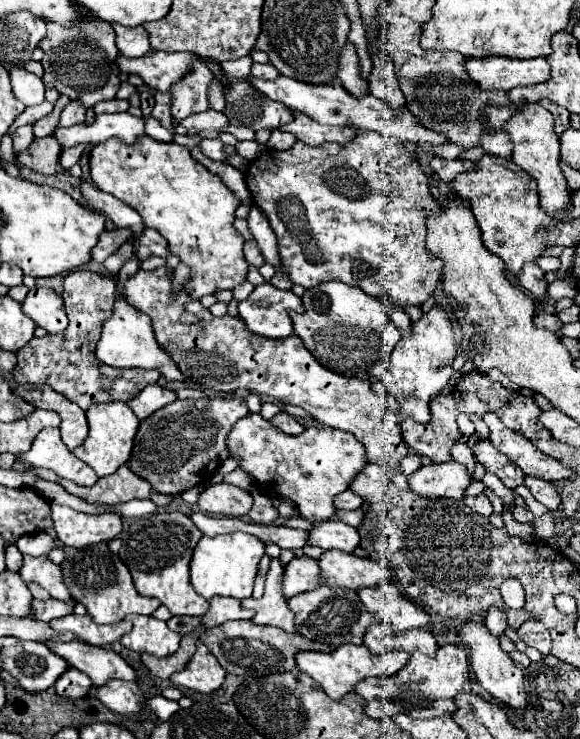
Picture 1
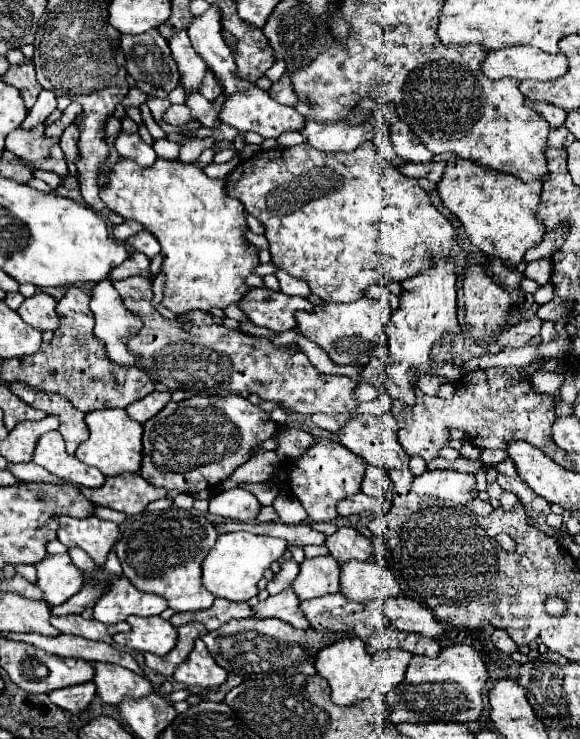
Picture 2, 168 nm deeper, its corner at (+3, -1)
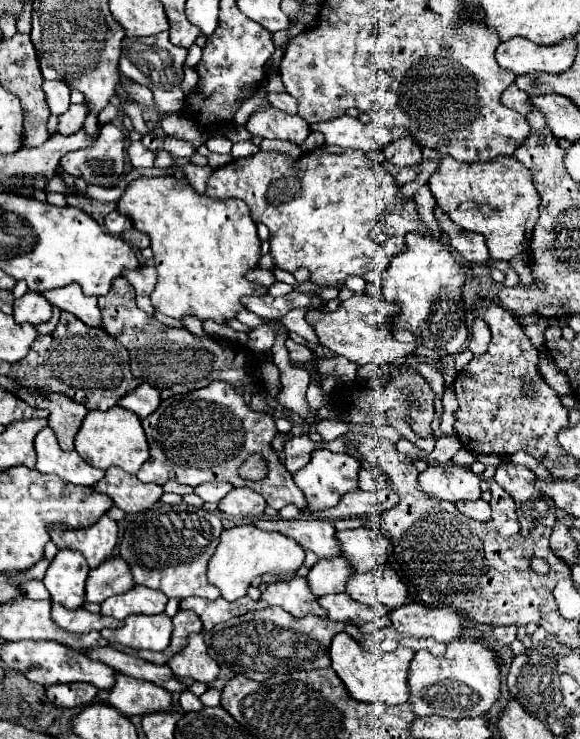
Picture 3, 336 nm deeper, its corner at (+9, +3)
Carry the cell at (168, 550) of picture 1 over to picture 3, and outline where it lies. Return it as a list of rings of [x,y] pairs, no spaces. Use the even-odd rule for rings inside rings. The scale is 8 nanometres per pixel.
[[[157,502],[149,510],[133,514],[119,544],[119,552],[131,568],[135,584],[143,584],[155,590],[161,590],[167,598],[189,598],[201,596],[215,600],[221,594],[215,586],[209,584],[205,570],[207,560],[219,544],[223,532],[221,520],[203,508],[187,506],[179,502],[175,506]]]

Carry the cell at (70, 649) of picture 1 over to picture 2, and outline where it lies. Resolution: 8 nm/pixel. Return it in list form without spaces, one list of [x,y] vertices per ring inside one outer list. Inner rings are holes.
[[[95,662],[93,666],[95,666],[97,694],[105,704],[119,706],[127,698],[135,700],[135,698],[145,698],[147,694],[153,694],[151,682],[127,668],[111,666],[103,662],[99,664]]]

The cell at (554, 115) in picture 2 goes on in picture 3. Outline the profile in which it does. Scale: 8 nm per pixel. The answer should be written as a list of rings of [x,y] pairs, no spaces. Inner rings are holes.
[[[517,84],[509,86],[509,88],[503,92],[501,102],[503,102],[505,106],[513,108],[513,110],[519,110],[521,114],[529,114],[529,112],[535,112],[535,110],[537,110],[537,106],[533,106],[533,104],[529,102],[529,94],[521,92],[521,90],[517,88]]]

